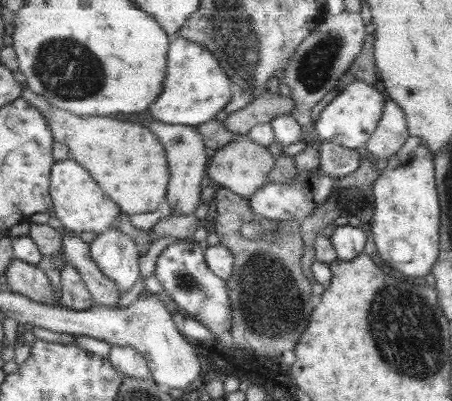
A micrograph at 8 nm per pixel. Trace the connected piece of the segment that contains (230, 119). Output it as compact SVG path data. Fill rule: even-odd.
M267 91L257 94L244 108L228 114L223 123L227 130L246 135L253 125L270 123L276 116L291 114L294 106L294 100L290 96L273 95Z

